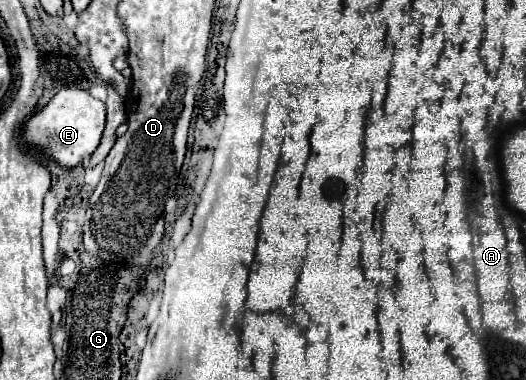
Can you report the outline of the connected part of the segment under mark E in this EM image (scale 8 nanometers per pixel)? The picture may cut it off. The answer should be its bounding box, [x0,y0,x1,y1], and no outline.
[21,88,105,168]

